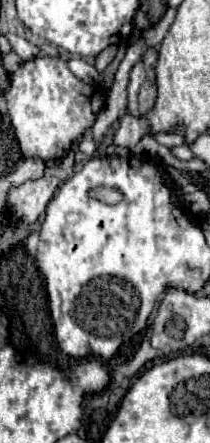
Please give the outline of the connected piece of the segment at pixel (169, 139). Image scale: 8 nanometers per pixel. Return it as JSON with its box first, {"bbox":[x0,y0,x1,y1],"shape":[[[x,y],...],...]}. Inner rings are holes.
{"bbox":[154,133,185,148],"shape":[[[175,133],[155,134],[154,139],[160,144],[165,144],[167,148],[171,148],[171,146],[177,146],[177,144],[185,144],[185,140],[181,140],[179,135]]]}

